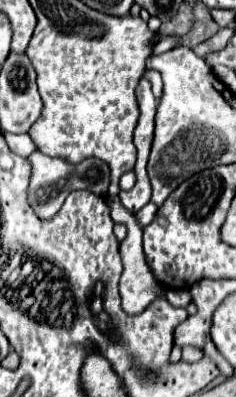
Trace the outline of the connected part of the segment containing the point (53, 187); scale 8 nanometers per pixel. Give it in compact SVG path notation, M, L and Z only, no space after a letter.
M32 153L28 157L30 163L30 185L28 185L28 201L30 207L34 209L34 213L40 219L52 219L66 195L74 189L88 189L96 195L108 195L108 187L110 187L110 169L108 165L104 165L104 161L100 159L88 159L80 165L64 165L64 161L60 159L52 159L52 157L44 157L44 153Z

